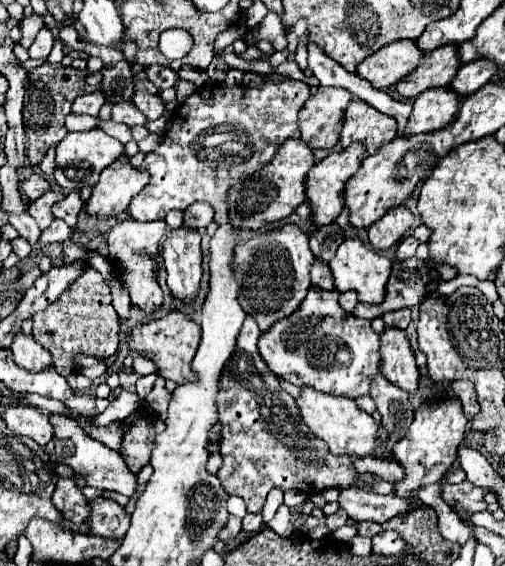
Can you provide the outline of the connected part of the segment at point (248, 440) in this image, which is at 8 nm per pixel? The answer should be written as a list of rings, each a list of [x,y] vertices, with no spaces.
[[[246,317],[236,337],[234,357],[228,359],[228,363],[224,365],[220,373],[220,387],[218,387],[216,403],[218,403],[218,423],[222,425],[222,435],[220,435],[222,467],[218,469],[216,477],[220,479],[224,491],[228,495],[242,497],[248,513],[260,513],[270,489],[280,489],[280,491],[296,489],[306,495],[316,495],[326,489],[352,487],[358,479],[358,471],[354,469],[352,459],[332,455],[328,451],[328,445],[320,441],[318,437],[314,437],[312,431],[304,425],[296,401],[280,387],[278,377],[272,375],[264,359],[260,359],[260,353],[256,351],[258,337],[260,337],[260,331],[256,327],[256,321],[252,317]]]

